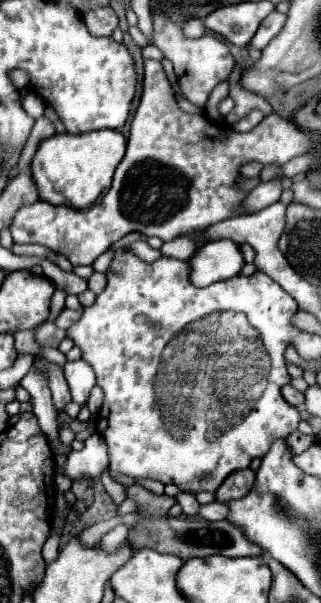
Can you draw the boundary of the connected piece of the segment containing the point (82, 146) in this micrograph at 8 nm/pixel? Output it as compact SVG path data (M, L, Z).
M94 130L86 134L54 134L40 142L32 160L32 176L40 198L52 204L68 204L72 208L92 206L98 196L110 188L116 166L126 154L126 138L118 130Z

